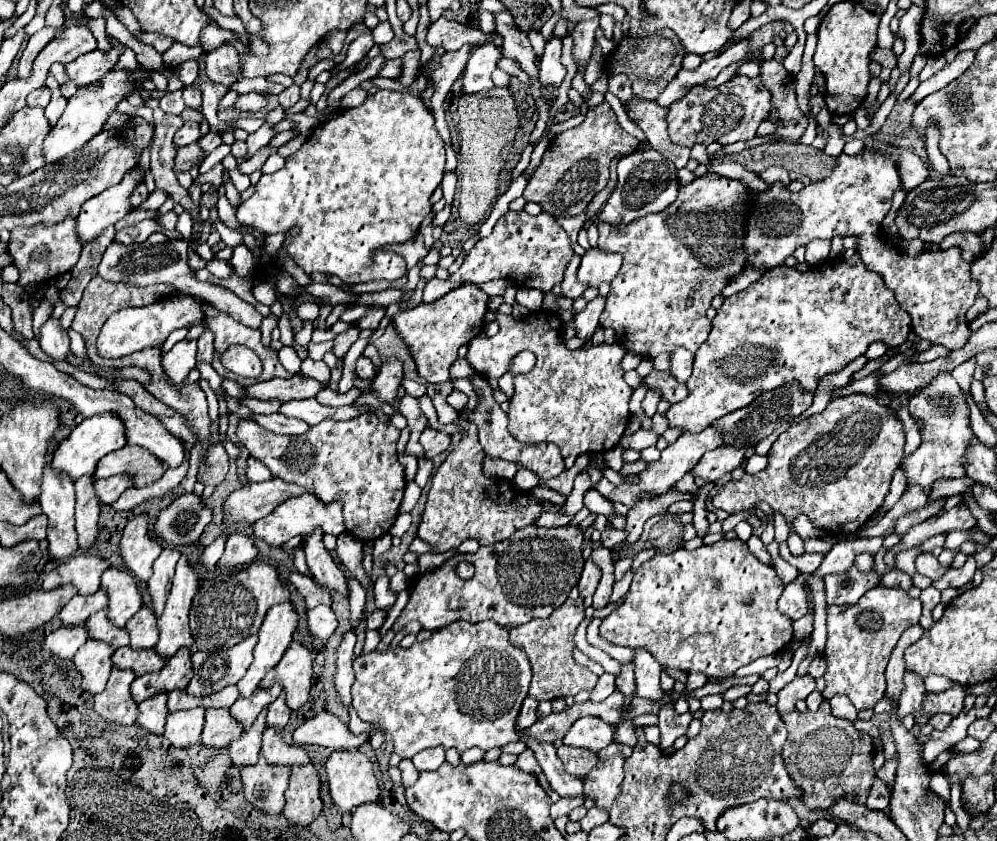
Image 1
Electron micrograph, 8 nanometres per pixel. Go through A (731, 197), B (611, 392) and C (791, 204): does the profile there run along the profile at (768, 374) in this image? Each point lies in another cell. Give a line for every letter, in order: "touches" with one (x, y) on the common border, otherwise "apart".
A: touches (705, 339)
B: apart
C: touches (886, 287)

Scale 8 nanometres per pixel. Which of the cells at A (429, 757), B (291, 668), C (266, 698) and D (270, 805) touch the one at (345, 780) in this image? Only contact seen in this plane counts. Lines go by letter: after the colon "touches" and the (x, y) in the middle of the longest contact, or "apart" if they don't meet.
A: apart
B: apart
C: apart
D: apart

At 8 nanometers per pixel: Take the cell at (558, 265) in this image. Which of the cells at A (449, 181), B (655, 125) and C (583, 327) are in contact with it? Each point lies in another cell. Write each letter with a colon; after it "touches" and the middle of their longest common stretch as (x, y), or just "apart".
A: apart
B: apart
C: apart

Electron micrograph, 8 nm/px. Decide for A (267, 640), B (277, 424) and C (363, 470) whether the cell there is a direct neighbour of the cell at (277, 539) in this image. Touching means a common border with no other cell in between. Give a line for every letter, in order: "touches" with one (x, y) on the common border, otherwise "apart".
A: apart
B: apart
C: touches (330, 504)

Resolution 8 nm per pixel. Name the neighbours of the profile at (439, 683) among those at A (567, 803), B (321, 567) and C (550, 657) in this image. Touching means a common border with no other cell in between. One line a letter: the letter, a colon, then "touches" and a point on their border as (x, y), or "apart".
A: touches (572, 796)
B: apart
C: touches (524, 655)

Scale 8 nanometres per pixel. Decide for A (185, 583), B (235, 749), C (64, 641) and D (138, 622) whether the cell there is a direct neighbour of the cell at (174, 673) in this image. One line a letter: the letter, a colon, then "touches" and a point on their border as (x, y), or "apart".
A: touches (178, 651)
B: apart
C: apart
D: apart

